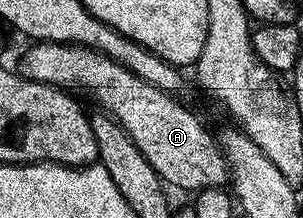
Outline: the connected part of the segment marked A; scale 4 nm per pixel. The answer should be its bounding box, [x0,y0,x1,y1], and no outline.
[20,42,230,192]

